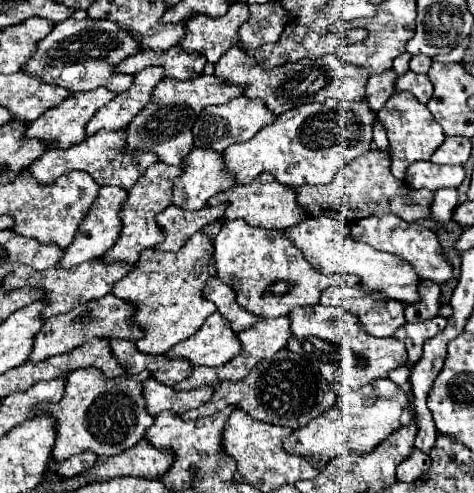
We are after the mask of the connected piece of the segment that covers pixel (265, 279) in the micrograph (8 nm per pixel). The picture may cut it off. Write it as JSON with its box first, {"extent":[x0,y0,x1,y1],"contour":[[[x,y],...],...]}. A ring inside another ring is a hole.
{"extent":[213,218,359,318],"contour":[[[243,218],[223,222],[221,232],[213,240],[213,246],[215,246],[215,260],[217,260],[217,276],[235,290],[237,302],[243,308],[247,308],[249,312],[259,314],[263,318],[287,316],[295,306],[313,306],[319,302],[321,292],[329,286],[357,286],[359,284],[359,278],[355,278],[355,276],[319,274],[319,270],[315,270],[315,266],[311,266],[307,262],[307,258],[303,258],[303,254],[299,254],[299,250],[295,250],[295,244],[287,242],[287,238],[283,238],[283,230],[247,226],[247,222],[243,222]]]}

